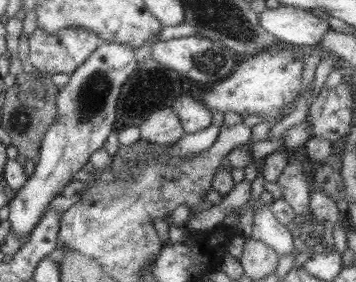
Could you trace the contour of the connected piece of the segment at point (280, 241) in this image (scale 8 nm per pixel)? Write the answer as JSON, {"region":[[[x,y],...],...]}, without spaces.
{"region":[[[267,205],[256,207],[252,214],[252,231],[250,237],[246,239],[254,239],[262,241],[264,244],[270,245],[280,256],[281,254],[293,253],[292,236],[287,225],[280,224],[278,219],[272,214],[271,208]]]}

